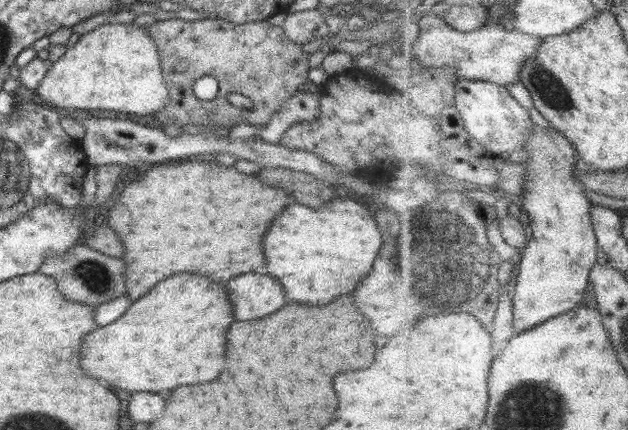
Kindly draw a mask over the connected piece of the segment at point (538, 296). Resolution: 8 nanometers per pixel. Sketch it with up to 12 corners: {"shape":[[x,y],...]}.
{"shape":[[536,126],[518,334],[581,304],[598,262],[578,152]]}

